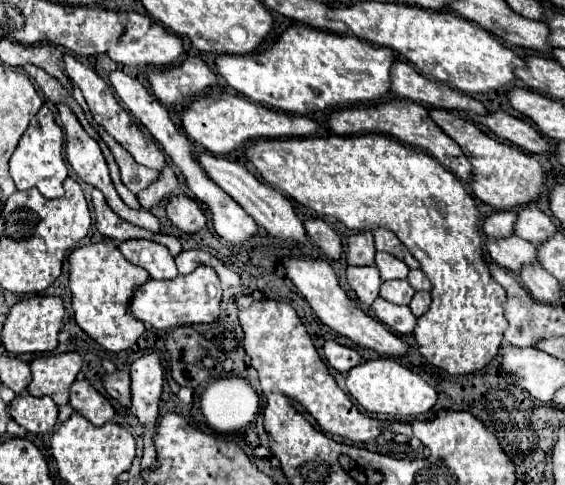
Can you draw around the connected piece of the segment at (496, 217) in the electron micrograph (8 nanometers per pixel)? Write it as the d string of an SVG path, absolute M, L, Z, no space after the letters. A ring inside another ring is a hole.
M492 212L488 218L482 222L482 232L490 238L506 238L512 236L512 228L516 222L516 212Z

